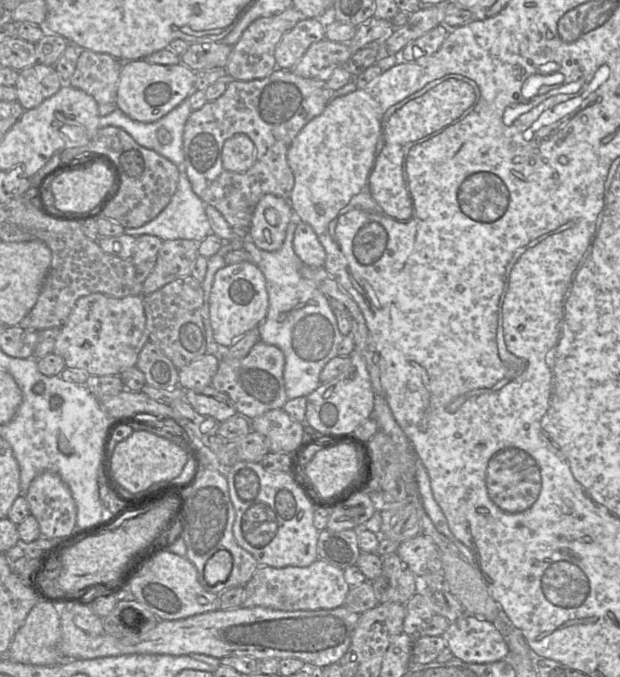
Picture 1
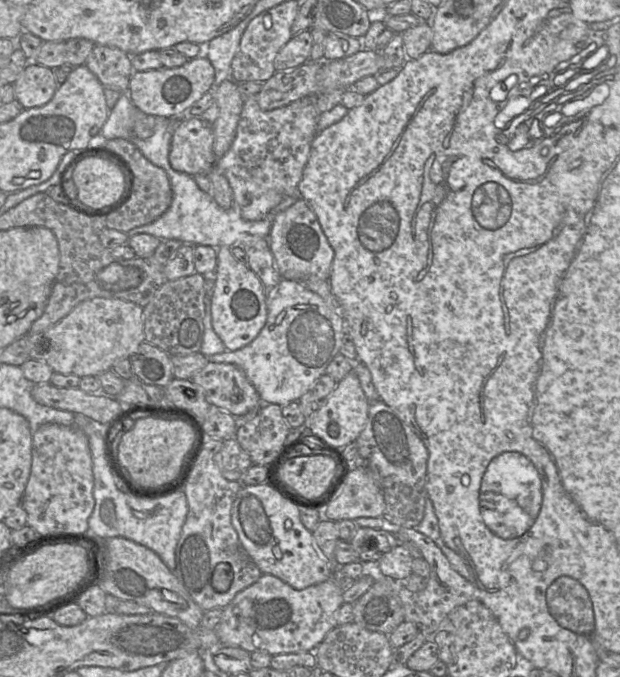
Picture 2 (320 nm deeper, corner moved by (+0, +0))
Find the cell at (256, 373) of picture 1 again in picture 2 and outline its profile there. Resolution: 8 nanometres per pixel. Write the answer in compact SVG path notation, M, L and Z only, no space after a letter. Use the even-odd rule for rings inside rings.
M208 362L191 379L199 385L206 400L234 417L242 417L261 406L261 399L242 369L229 363Z

